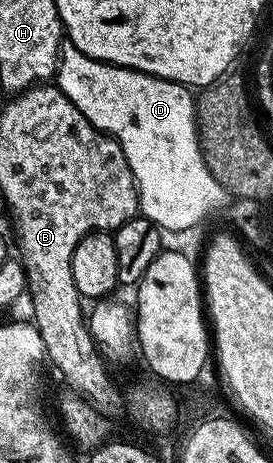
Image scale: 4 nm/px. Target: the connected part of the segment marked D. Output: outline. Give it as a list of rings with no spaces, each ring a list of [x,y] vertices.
[[[72,44],[62,45],[55,84],[69,97],[71,104],[75,104],[75,108],[87,116],[95,129],[115,138],[123,148],[123,156],[127,156],[127,164],[137,182],[140,213],[162,231],[189,230],[199,225],[227,198],[227,192],[218,184],[215,176],[211,176],[205,163],[197,129],[197,107],[190,87],[180,82],[168,82],[165,78],[156,78],[154,74],[144,74],[141,70],[131,70],[127,66],[101,62]]]

